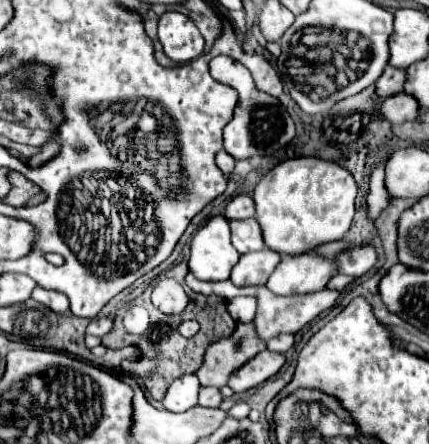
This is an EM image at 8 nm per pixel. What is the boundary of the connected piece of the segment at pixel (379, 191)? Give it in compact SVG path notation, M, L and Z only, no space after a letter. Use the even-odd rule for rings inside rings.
M384 163L378 165L374 171L372 171L372 177L370 177L370 195L368 195L368 215L372 219L376 219L380 215L380 211L386 209L390 201L390 195L386 193L386 187L384 187Z

